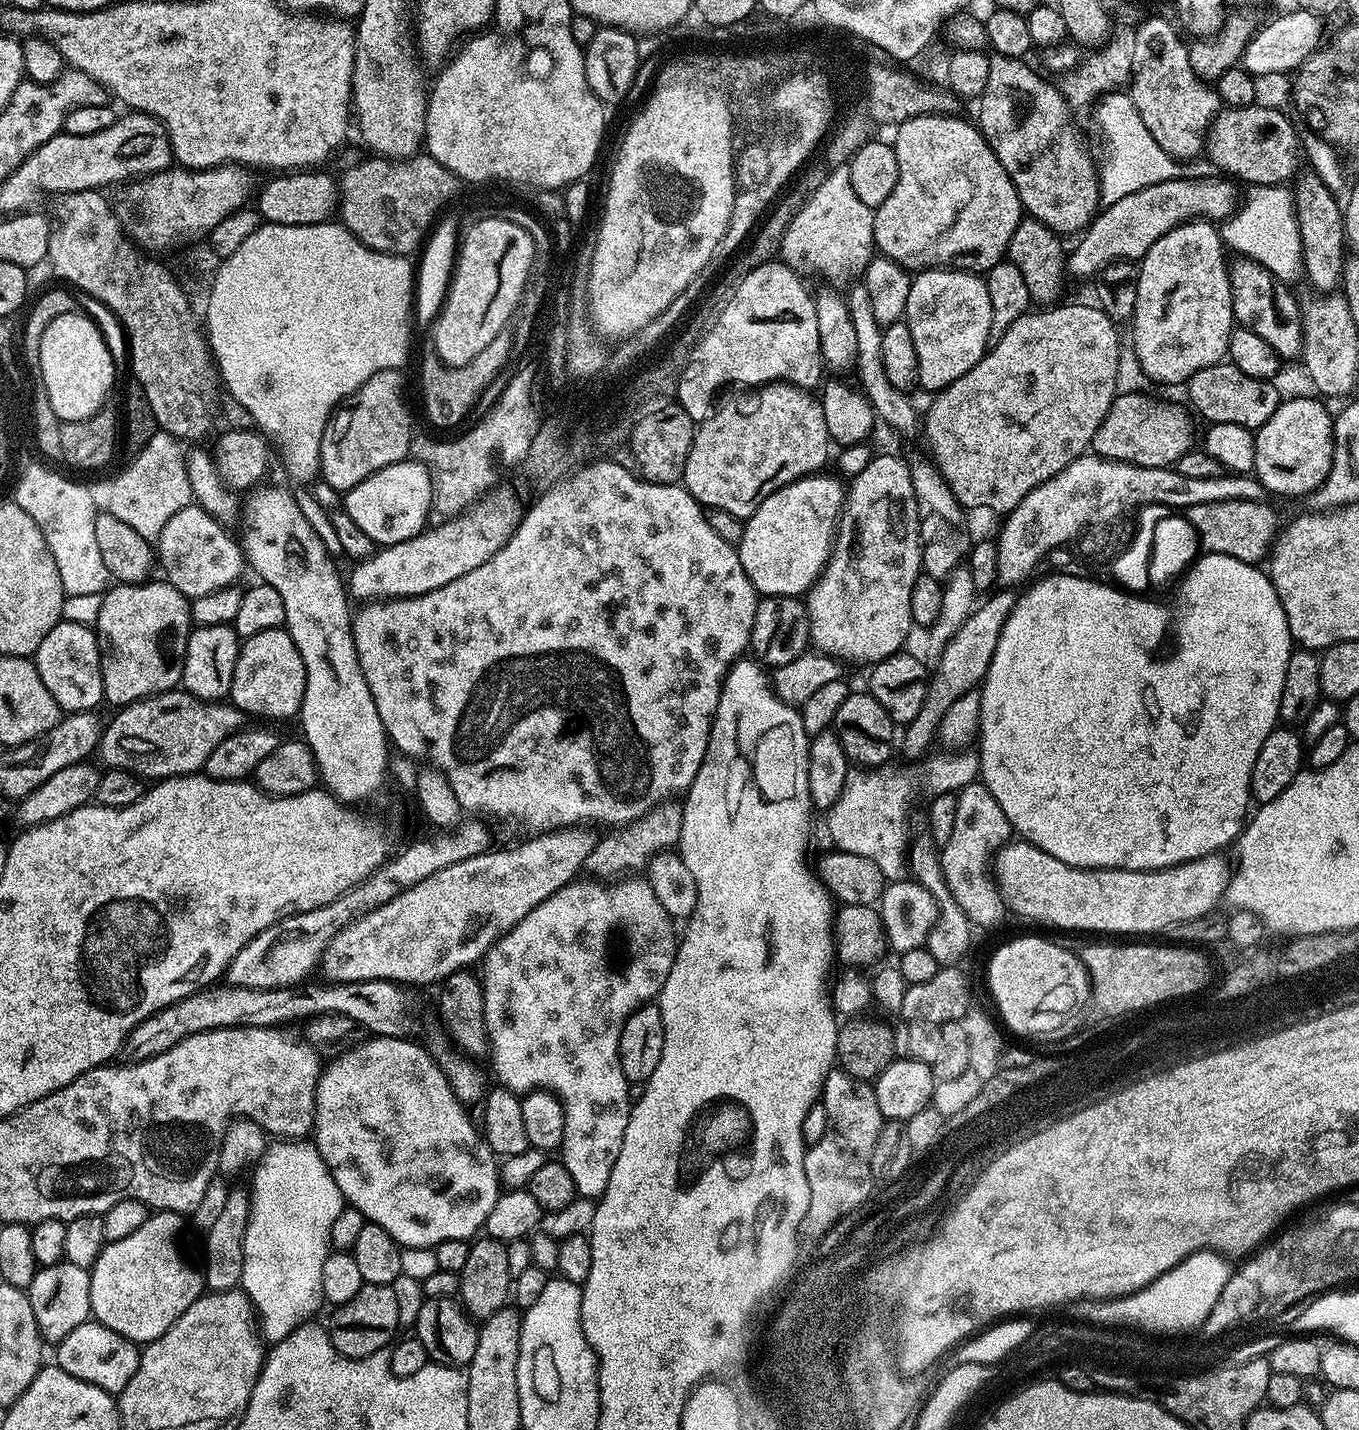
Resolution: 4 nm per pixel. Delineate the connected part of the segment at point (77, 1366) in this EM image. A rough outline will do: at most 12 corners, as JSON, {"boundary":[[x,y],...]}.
{"boundary":[[94,1318],[55,1348],[66,1374],[126,1390],[141,1349]]}

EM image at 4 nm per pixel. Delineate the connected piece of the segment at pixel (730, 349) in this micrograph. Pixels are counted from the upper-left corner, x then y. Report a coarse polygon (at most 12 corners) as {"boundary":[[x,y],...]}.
{"boundary":[[775,259],[724,300],[675,403],[693,422],[727,384],[825,379],[814,296]]}

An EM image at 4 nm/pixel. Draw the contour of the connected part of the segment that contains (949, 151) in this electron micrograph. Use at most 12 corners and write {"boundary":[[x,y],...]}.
{"boundary":[[956,114],[895,129],[879,255],[987,274],[1021,222],[1014,182]]}

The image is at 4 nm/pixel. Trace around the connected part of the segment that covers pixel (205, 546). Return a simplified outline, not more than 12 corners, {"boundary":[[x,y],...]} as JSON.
{"boundary":[[193,502],[156,541],[167,583],[195,598],[231,588],[244,549]]}

